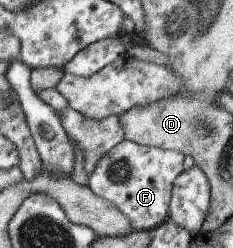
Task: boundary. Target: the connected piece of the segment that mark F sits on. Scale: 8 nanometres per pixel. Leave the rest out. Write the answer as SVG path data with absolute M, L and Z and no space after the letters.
M124 138L98 161L87 185L94 195L116 205L130 219L132 230L152 231L168 218L174 179L185 171L184 157L180 151L142 146Z

